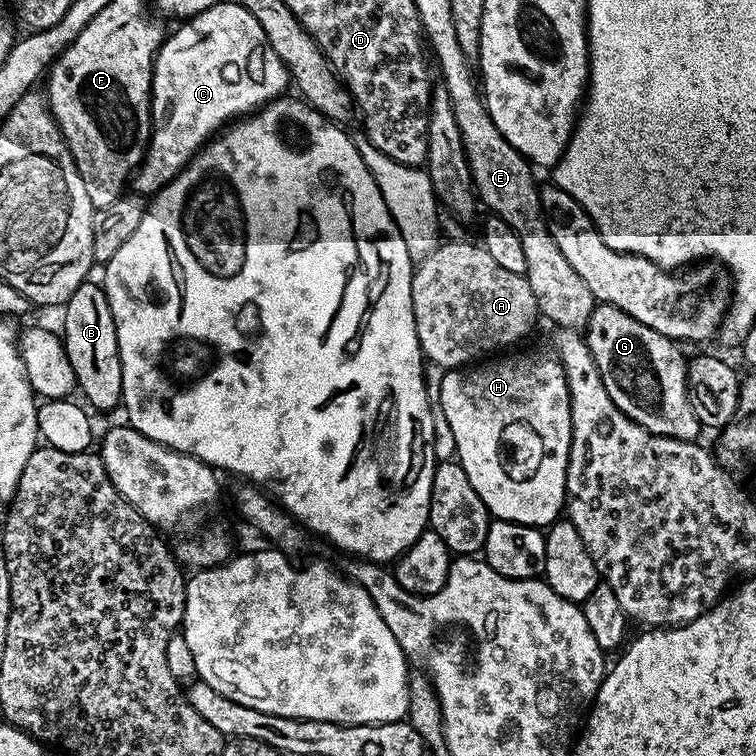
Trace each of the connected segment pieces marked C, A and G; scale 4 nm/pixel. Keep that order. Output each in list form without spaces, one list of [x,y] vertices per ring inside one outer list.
[[[217,2],[181,24],[184,25],[161,44],[156,65],[152,67],[153,134],[148,155],[134,173],[134,188],[141,194],[161,192],[172,181],[173,175],[204,147],[209,137],[219,133],[227,122],[247,117],[263,109],[271,100],[285,95],[287,88],[284,87],[290,84],[288,69],[278,54],[274,54],[262,26],[258,26],[258,18],[239,2]]]
[[[464,240],[437,243],[435,250],[413,267],[412,309],[420,351],[428,364],[437,364],[441,370],[460,370],[481,358],[511,349],[511,344],[531,334],[538,321],[534,290],[530,290],[527,278],[494,262],[479,243],[467,244]]]
[[[597,303],[596,309],[590,314],[586,339],[590,354],[606,386],[606,394],[610,394],[614,406],[618,406],[618,410],[622,410],[626,418],[638,422],[638,426],[655,436],[689,442],[697,439],[696,435],[702,432],[702,426],[690,406],[686,356],[680,353],[681,345],[677,341],[658,334],[658,330],[650,330],[650,326],[642,326],[638,318],[630,318],[630,314],[618,310],[614,305],[601,303]]]

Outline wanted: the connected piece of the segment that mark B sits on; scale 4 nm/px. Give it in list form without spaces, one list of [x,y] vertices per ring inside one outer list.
[[[85,282],[70,294],[67,304],[63,305],[64,349],[74,366],[76,387],[79,395],[84,395],[90,403],[102,411],[108,412],[122,400],[122,362],[118,350],[118,334],[114,326],[114,314],[99,283]]]

